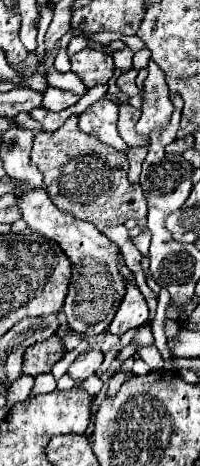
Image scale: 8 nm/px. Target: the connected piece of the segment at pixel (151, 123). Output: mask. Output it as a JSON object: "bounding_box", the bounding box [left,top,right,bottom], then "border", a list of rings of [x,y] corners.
{"bounding_box":[137,61,173,135],"border":[[[149,61],[147,69],[149,75],[143,81],[143,91],[145,91],[143,107],[141,107],[143,115],[137,121],[139,135],[149,135],[155,127],[165,127],[173,113],[173,103],[169,99],[169,89],[163,71],[153,61]]]}

